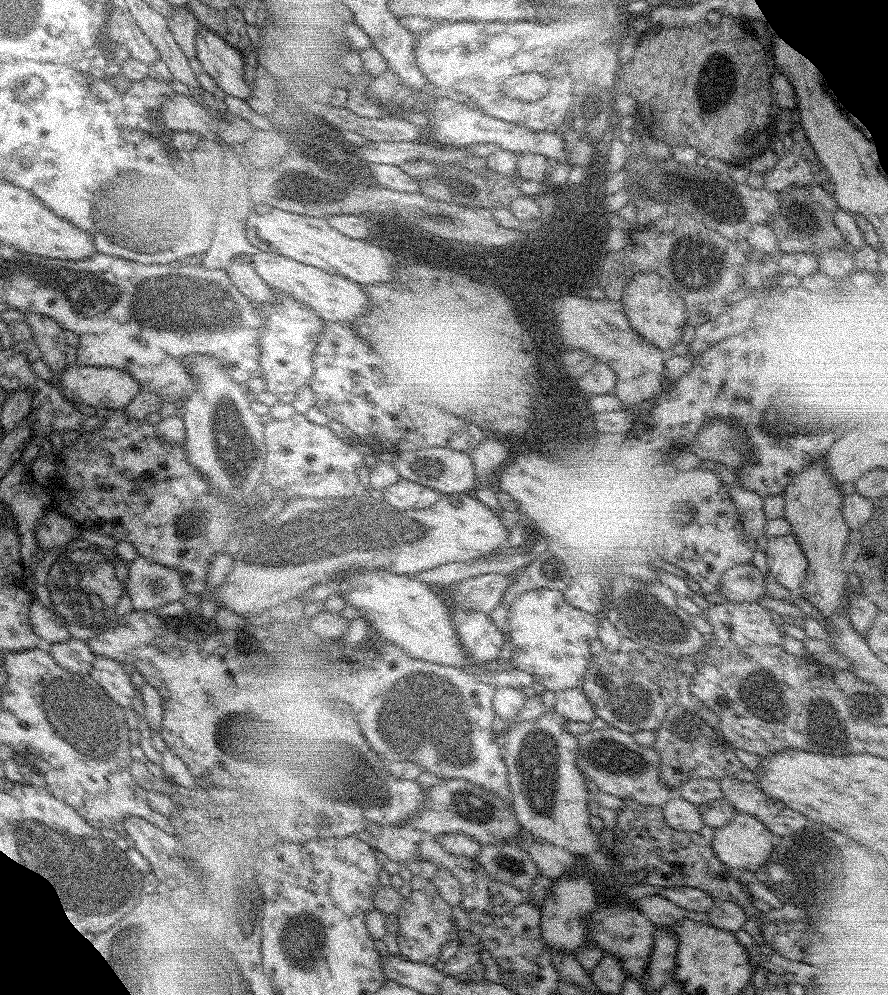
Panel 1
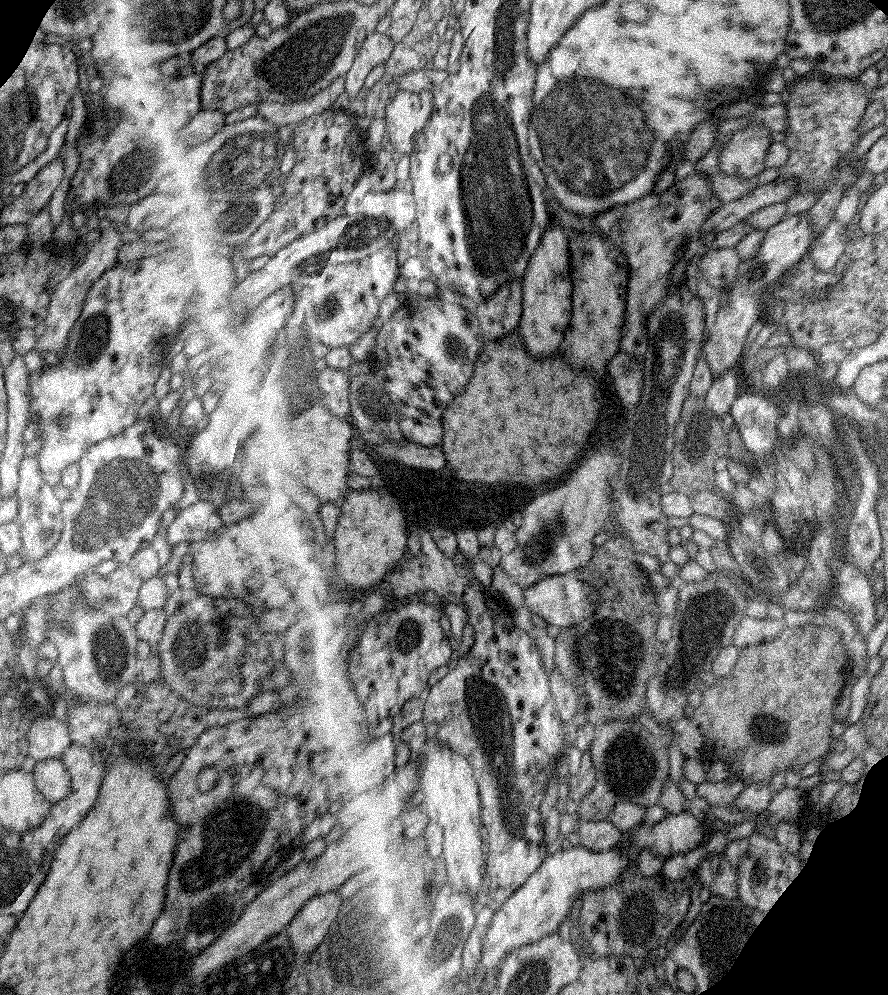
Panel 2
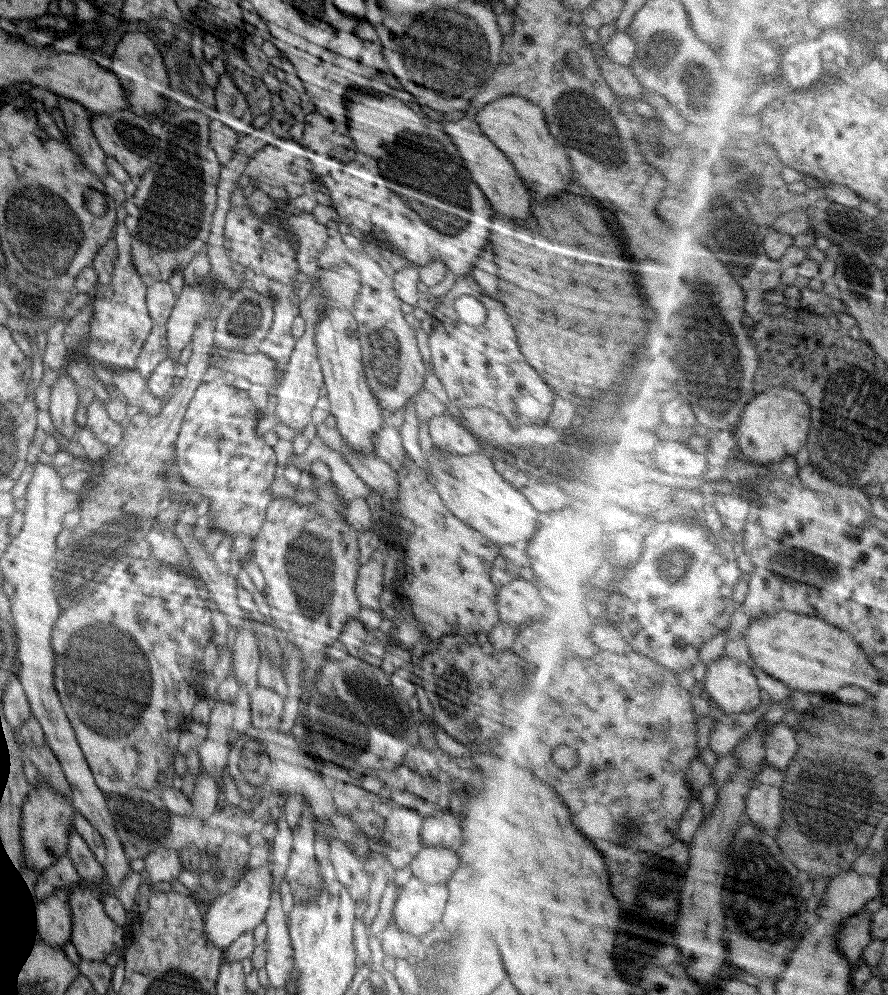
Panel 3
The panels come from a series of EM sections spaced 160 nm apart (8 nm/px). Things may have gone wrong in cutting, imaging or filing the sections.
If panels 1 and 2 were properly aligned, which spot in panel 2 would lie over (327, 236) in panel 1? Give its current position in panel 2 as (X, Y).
(616, 348)

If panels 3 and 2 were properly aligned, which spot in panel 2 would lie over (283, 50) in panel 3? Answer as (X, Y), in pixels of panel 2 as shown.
(457, 23)

